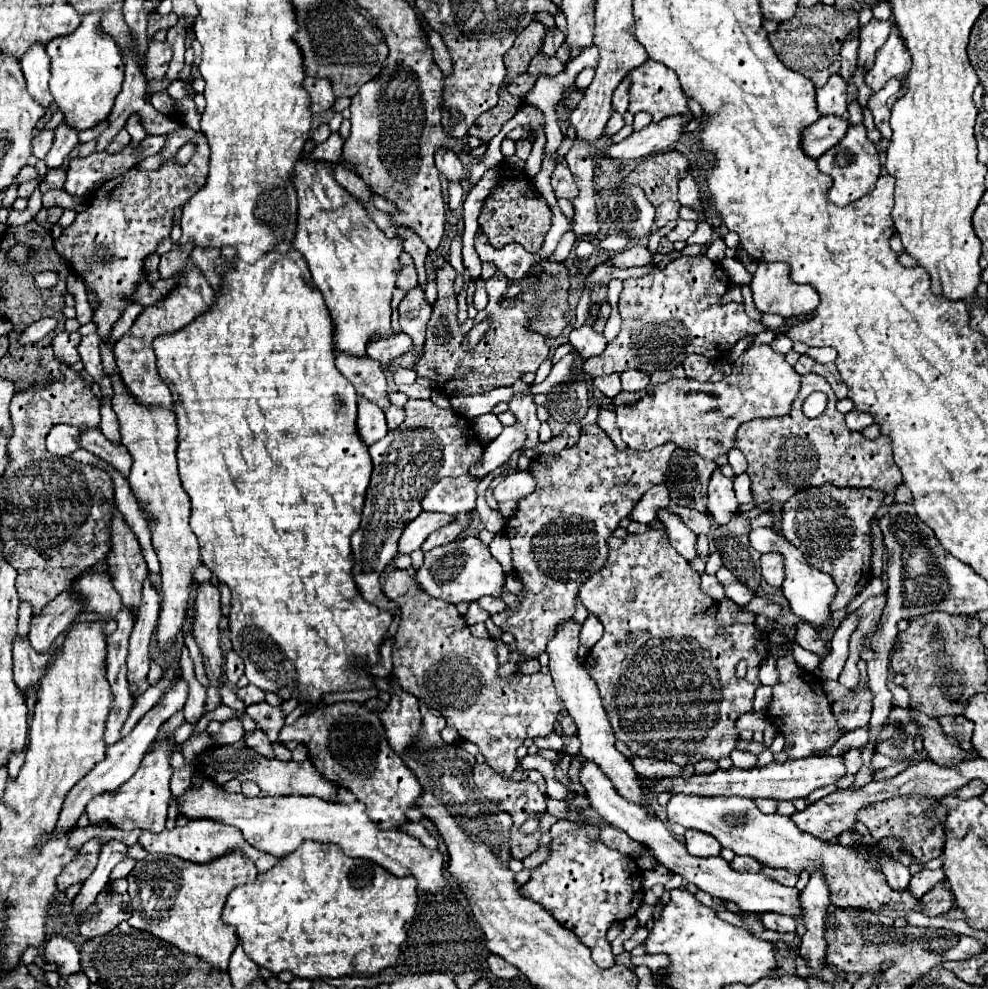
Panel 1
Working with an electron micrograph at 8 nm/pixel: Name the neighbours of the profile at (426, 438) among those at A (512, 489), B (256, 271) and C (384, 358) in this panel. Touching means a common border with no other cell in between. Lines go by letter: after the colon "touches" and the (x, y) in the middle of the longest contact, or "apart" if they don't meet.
A: apart
B: touches (351, 547)
C: apart

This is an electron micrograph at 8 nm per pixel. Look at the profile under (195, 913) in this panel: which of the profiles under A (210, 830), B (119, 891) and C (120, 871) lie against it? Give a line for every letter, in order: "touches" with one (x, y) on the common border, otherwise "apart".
A: touches (211, 859)
B: touches (130, 900)
C: touches (131, 869)

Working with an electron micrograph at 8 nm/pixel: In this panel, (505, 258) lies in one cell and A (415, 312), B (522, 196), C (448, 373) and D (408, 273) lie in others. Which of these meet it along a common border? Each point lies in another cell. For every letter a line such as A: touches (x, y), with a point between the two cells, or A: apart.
A: apart
B: touches (520, 245)
C: touches (504, 274)
D: apart

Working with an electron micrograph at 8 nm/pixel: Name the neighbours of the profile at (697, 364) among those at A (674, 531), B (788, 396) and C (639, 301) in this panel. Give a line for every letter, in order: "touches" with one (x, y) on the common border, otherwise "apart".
A: apart
B: touches (697, 379)
C: touches (698, 354)

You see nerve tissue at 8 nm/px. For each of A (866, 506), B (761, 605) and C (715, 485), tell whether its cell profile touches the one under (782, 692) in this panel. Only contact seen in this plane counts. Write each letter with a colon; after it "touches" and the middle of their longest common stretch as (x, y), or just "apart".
A: apart
B: apart
C: apart

